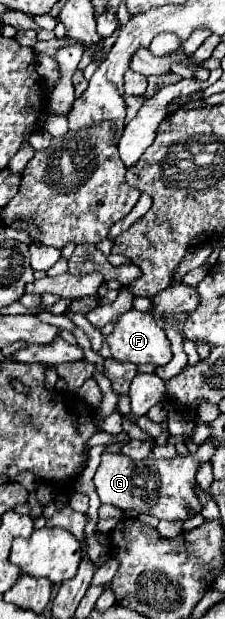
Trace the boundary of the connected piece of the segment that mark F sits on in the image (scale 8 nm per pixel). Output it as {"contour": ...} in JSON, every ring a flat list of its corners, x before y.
{"contour":[[128,311,124,313,116,327,114,333,108,335,108,345,112,351,112,357,120,363,128,361,134,365,142,365,142,363,154,363,154,365,166,365,172,359,172,351,170,351,170,341,160,325,160,321,152,315,152,313,142,313,142,311]]}

